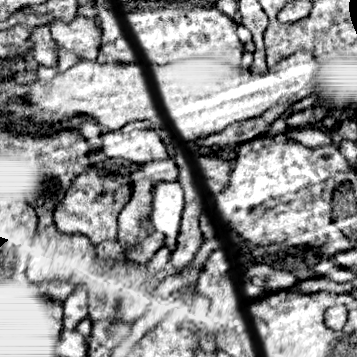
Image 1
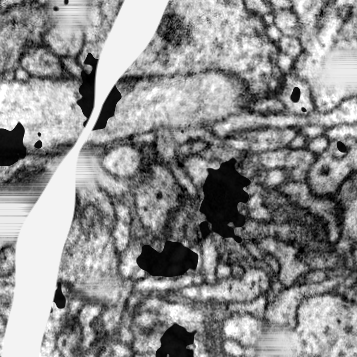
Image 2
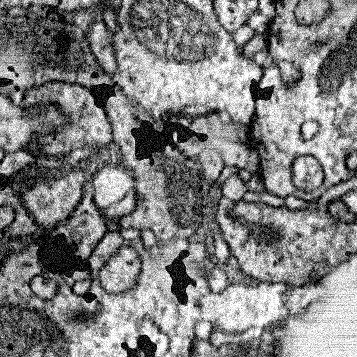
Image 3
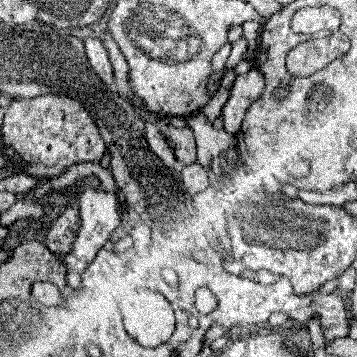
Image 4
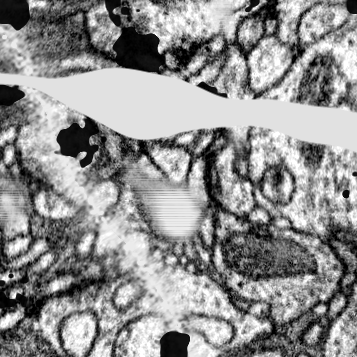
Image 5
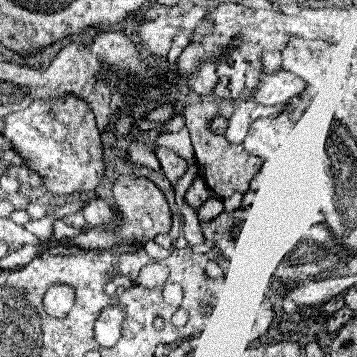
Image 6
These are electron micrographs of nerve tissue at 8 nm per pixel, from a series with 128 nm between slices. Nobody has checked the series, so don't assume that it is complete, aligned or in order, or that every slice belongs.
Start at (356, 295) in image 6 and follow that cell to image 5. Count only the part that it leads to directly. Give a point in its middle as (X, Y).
(293, 271)

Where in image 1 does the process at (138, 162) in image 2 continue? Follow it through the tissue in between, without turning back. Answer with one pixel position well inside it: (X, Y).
(141, 146)

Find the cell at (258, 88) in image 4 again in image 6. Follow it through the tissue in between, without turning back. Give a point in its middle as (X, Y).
(278, 89)

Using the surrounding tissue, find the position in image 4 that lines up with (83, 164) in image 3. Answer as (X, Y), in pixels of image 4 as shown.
(75, 171)

